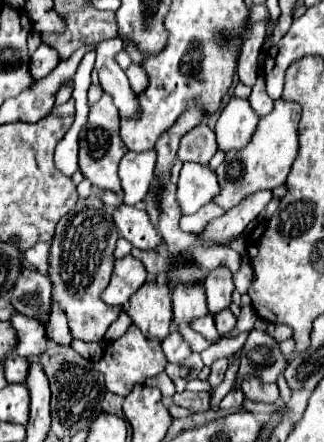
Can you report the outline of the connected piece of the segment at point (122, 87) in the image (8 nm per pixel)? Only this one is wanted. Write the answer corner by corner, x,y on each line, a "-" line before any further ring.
105,39
97,45
97,61
95,69
99,71
99,83
105,93
113,97
115,107
119,109
121,119
133,119
139,115
139,103
137,95
133,93
125,71
113,61
113,57
123,49
121,39

